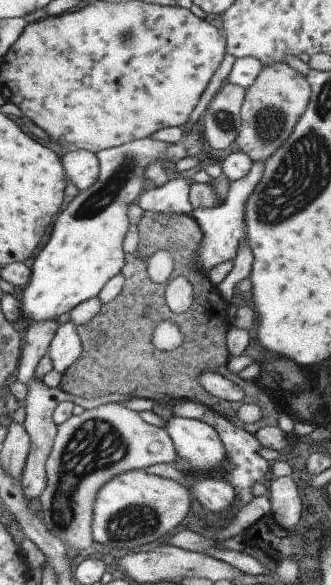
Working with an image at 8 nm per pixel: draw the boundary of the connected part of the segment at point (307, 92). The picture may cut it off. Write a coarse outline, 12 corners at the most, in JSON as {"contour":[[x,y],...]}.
{"contour":[[283,62],[246,91],[236,140],[271,157],[307,112],[307,77]]}

